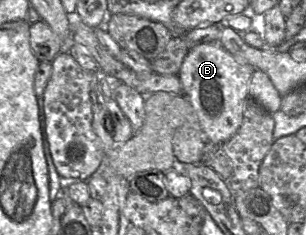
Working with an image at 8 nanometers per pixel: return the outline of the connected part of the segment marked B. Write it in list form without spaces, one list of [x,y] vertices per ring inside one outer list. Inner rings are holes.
[[[208,42],[189,49],[178,73],[184,96],[192,104],[203,134],[208,141],[224,143],[234,136],[242,124],[249,83],[256,69],[241,64],[220,42]]]

